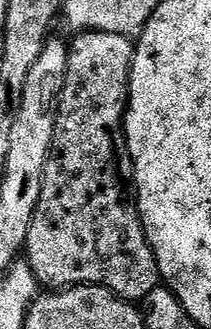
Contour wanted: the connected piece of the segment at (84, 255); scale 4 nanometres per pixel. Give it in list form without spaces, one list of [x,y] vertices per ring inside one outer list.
[[[80,32],[69,41],[68,47],[70,53],[68,54],[68,70],[66,71],[66,81],[62,87],[62,93],[58,99],[58,113],[56,114],[56,130],[54,131],[54,137],[52,138],[52,146],[50,147],[50,153],[48,154],[48,162],[44,166],[44,182],[40,186],[40,202],[36,202],[36,214],[32,218],[32,226],[28,230],[28,238],[26,239],[26,246],[24,249],[24,260],[25,263],[30,265],[32,274],[36,274],[39,285],[46,290],[61,290],[63,288],[74,288],[77,284],[95,284],[101,288],[106,288],[108,291],[113,292],[114,295],[121,298],[121,300],[129,300],[131,302],[142,302],[145,301],[148,294],[152,294],[152,290],[159,287],[160,277],[158,275],[158,263],[154,257],[154,251],[150,248],[150,243],[146,237],[146,231],[142,225],[142,219],[138,216],[138,206],[133,199],[130,200],[126,197],[126,192],[122,189],[122,172],[118,169],[118,148],[120,152],[120,141],[124,136],[123,124],[126,118],[126,101],[130,99],[130,67],[134,61],[134,46],[135,41],[128,36],[121,36],[120,34],[108,34],[107,32]]]

